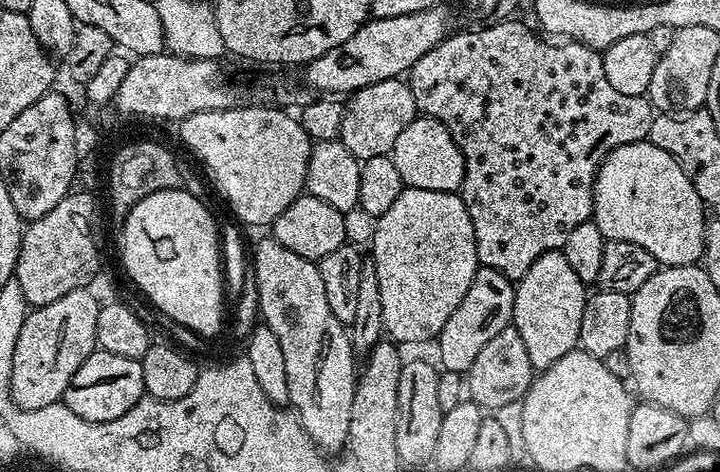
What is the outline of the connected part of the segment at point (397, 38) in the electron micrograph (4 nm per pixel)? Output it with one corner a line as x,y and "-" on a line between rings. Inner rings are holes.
437,2
426,10
414,14
398,14
394,18
369,18
342,46
326,50
317,60
310,61
303,69
303,83
320,94
351,94
374,82
394,80
412,71
414,62
422,54
430,54
453,31
452,12

